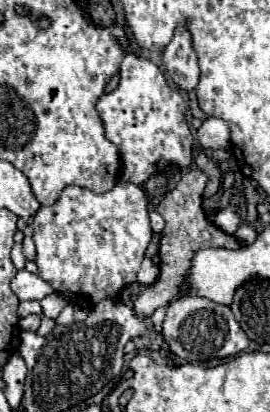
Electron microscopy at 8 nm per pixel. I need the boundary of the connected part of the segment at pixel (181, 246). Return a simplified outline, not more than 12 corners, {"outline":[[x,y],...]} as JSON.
{"outline":[[187,172],[161,202],[161,272],[135,312],[179,296],[199,248],[237,249],[201,208],[207,176]]}

